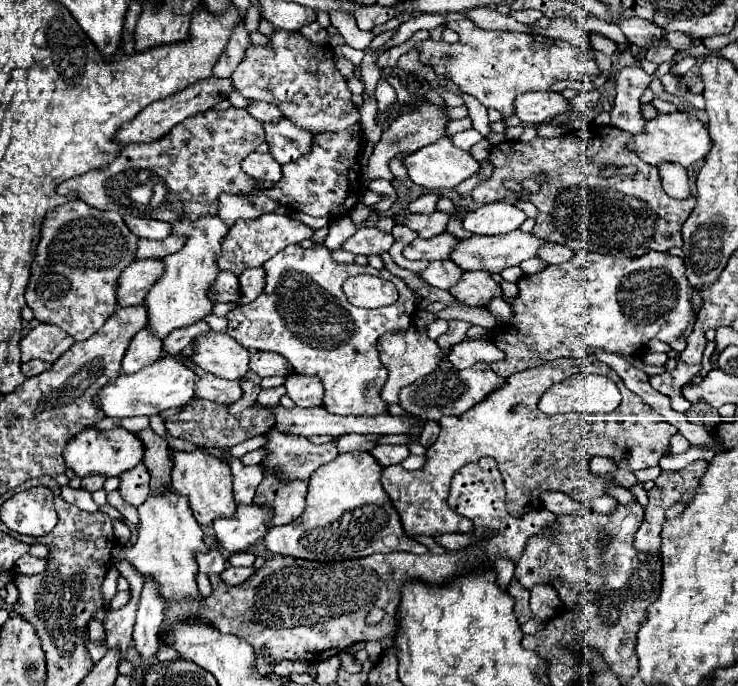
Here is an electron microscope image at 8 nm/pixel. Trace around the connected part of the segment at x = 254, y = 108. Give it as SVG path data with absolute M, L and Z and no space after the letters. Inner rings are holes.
M248 100L246 112L250 116L254 116L260 122L268 122L268 120L280 120L282 112L272 104L272 102L264 102L264 100Z

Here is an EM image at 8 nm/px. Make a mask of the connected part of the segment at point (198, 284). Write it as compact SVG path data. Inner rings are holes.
M202 216L194 222L182 218L176 222L174 234L184 236L186 242L180 252L162 258L164 274L160 276L160 280L156 280L156 284L144 298L144 306L148 310L148 326L158 338L164 338L168 336L168 332L194 324L202 320L206 314L210 314L212 302L208 300L206 290L216 280L218 274L216 260L220 256L220 242L226 236L226 232L228 226L220 220L220 216Z

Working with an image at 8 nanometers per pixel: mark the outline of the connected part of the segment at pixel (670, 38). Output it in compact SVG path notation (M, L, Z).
M666 32L663 37L666 39L668 45L675 50L680 50L680 48L684 48L688 42L692 42L692 38L684 36L682 32Z

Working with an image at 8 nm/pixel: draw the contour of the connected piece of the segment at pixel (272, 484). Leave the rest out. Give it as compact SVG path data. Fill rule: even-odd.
M266 470L264 480L260 482L254 504L272 506L274 518L270 526L282 526L296 520L304 512L306 504L306 486L304 480L286 480L276 470Z

